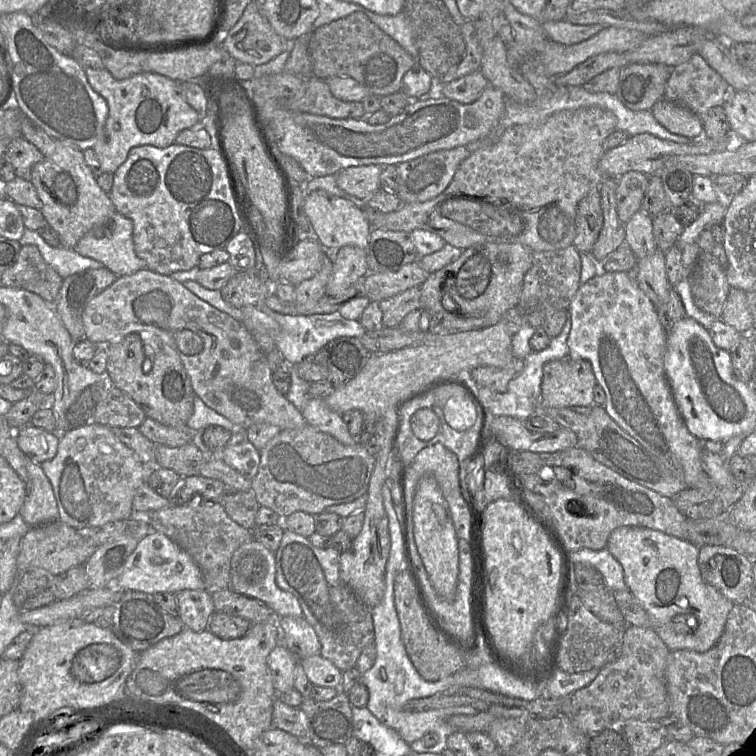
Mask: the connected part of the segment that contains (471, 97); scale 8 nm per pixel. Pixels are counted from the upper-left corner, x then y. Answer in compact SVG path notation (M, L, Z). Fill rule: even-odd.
M477 70L444 84L440 89L440 93L442 96L461 104L471 104L481 96L487 86L487 79L480 70Z

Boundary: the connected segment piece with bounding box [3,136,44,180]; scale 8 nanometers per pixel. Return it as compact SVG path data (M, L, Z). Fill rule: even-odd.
M20 136L9 142L3 157L11 163L17 177L31 180L33 166L40 162L44 155L36 146Z

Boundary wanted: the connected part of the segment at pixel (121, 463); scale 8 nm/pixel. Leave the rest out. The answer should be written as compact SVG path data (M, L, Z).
M93 421L60 435L56 456L40 466L53 487L59 520L76 530L130 518L135 491L146 481L151 467L143 464L109 427Z

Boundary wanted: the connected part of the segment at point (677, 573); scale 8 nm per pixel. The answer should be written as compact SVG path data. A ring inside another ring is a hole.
M621 526L611 532L606 548L621 564L627 589L654 620L654 630L671 651L688 649L705 652L716 645L724 632L728 614L735 604L703 580L698 566L699 546L655 529ZM679 614L696 617L698 627L694 632L681 632L674 628L672 620Z

